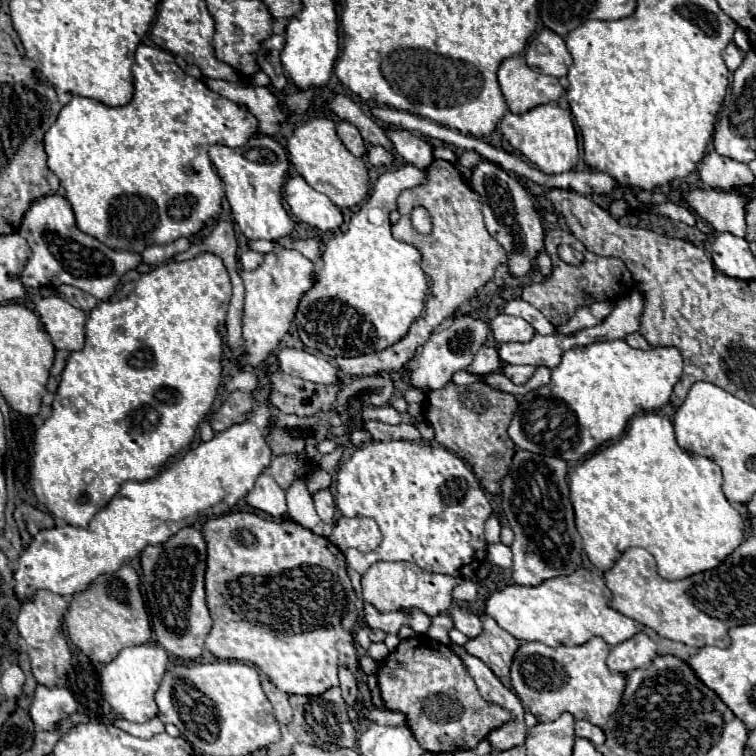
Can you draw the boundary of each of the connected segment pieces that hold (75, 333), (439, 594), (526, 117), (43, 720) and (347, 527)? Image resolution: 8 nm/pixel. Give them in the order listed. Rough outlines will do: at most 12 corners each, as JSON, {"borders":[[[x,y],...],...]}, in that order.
{"borders":[[[59,296],[35,306],[57,350],[81,350],[87,314]],[[377,562],[361,578],[379,612],[449,610],[459,578],[409,562]],[[507,112],[499,130],[545,174],[577,164],[569,112]],[[37,686],[29,712],[51,732],[77,712],[67,688]],[[341,516],[329,540],[343,552],[381,544],[373,518]]]}

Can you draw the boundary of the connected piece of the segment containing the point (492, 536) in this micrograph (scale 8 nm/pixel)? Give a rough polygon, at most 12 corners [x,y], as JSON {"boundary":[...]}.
{"boundary":[[495,516],[485,524],[485,540],[499,542],[499,520]]}

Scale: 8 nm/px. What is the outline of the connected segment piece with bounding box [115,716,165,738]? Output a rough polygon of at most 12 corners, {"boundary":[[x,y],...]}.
{"boundary":[[155,716],[145,724],[129,724],[129,720],[115,722],[121,730],[137,738],[153,738],[165,730]]}

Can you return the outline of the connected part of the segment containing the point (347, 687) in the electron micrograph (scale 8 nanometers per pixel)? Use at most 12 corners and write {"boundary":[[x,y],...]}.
{"boundary":[[339,666],[339,686],[355,722],[355,700],[359,694],[357,676],[351,668]]}

